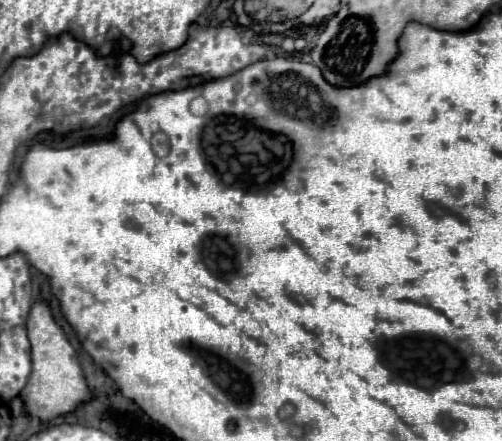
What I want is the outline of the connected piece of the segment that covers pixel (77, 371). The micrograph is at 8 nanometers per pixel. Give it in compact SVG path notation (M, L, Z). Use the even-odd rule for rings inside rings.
M35 301L29 319L27 319L27 333L31 341L31 355L33 355L33 371L29 377L27 387L19 393L25 413L29 417L39 417L43 423L53 421L59 415L71 413L77 409L77 405L91 399L91 391L87 387L83 369L79 365L79 359L75 355L75 349L71 347L65 331L55 323L49 303L47 301Z

